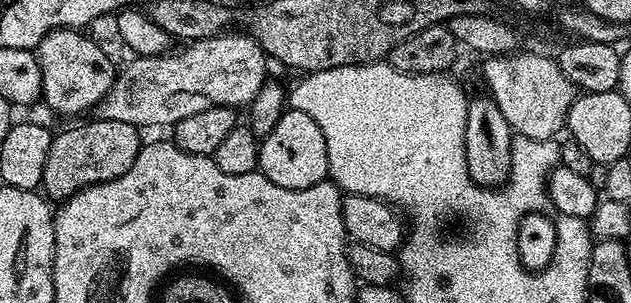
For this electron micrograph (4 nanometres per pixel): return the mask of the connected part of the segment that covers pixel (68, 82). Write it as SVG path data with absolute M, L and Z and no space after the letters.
M55 29L49 35L45 35L45 39L41 39L41 43L39 44L37 50L37 56L39 59L39 66L41 67L41 75L43 76L43 96L42 100L44 102L47 101L47 105L52 109L55 113L60 113L63 117L75 117L78 113L87 113L96 108L98 106L99 101L102 99L104 95L107 94L109 89L113 87L113 83L115 82L115 78L117 76L117 65L114 65L111 62L111 57L106 53L105 50L102 49L101 46L98 45L97 42L94 41L91 37L86 37L86 32L77 30L77 29Z

